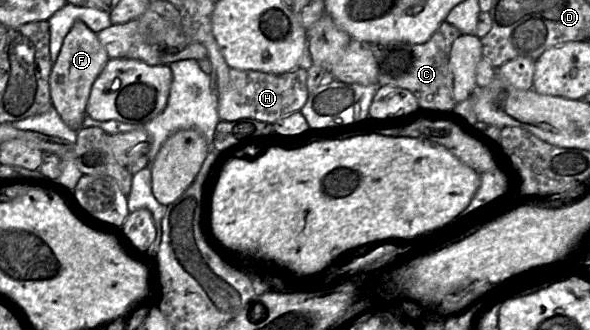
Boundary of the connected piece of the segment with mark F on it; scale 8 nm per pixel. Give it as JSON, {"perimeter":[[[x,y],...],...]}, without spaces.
{"perimeter":[[[76,21],[64,39],[49,80],[53,107],[70,129],[79,131],[82,128],[91,87],[109,59],[96,33],[84,22]]]}

